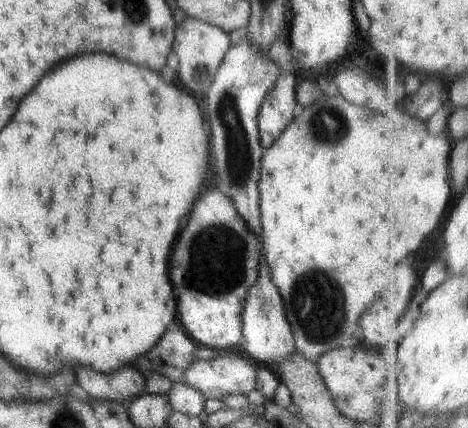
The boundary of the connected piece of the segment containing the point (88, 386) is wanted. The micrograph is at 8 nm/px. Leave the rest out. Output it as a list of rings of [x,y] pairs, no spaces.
[[[76,366],[76,380],[90,398],[110,400],[126,405],[127,402],[138,398],[146,392],[145,376],[138,372],[136,366],[124,366],[110,374],[100,374],[86,366]]]

